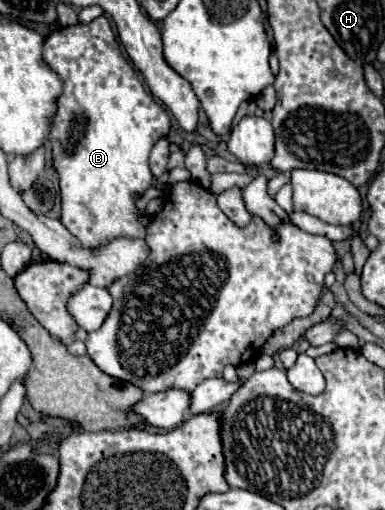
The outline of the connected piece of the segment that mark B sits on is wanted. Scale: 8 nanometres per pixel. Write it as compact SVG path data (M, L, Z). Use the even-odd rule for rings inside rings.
M98 17L94 19L92 23L84 25L84 23L78 23L78 25L72 25L72 27L64 27L64 29L58 29L54 31L46 43L44 43L44 61L48 63L48 67L60 77L60 81L64 83L64 89L62 89L62 95L58 97L56 101L56 113L50 117L50 135L48 135L48 143L52 147L52 159L56 159L56 173L60 177L60 199L62 199L62 209L60 209L60 221L62 225L82 243L82 247L86 249L96 249L96 247L102 247L102 245L108 245L112 239L118 239L118 237L128 237L128 239L140 239L146 235L146 227L150 223L150 219L146 215L142 215L136 207L136 199L142 197L142 193L152 185L154 181L154 175L148 167L148 155L150 155L150 149L152 145L158 141L158 137L166 135L168 129L170 129L170 117L166 113L166 109L162 105L156 103L156 99L144 89L142 81L138 79L138 75L134 73L134 67L122 57L120 53L120 47L116 43L116 37L112 33L112 27L110 27L110 21L106 17Z

